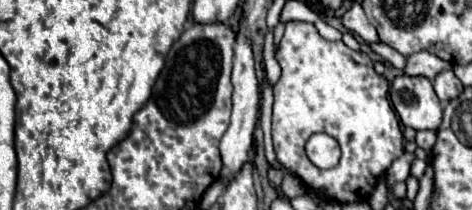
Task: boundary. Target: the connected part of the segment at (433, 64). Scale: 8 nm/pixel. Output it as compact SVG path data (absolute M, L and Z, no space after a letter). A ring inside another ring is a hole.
M417 52L413 56L407 58L407 66L405 66L405 74L409 76L425 76L429 80L433 80L439 72L453 68L451 62L441 60L429 52Z

